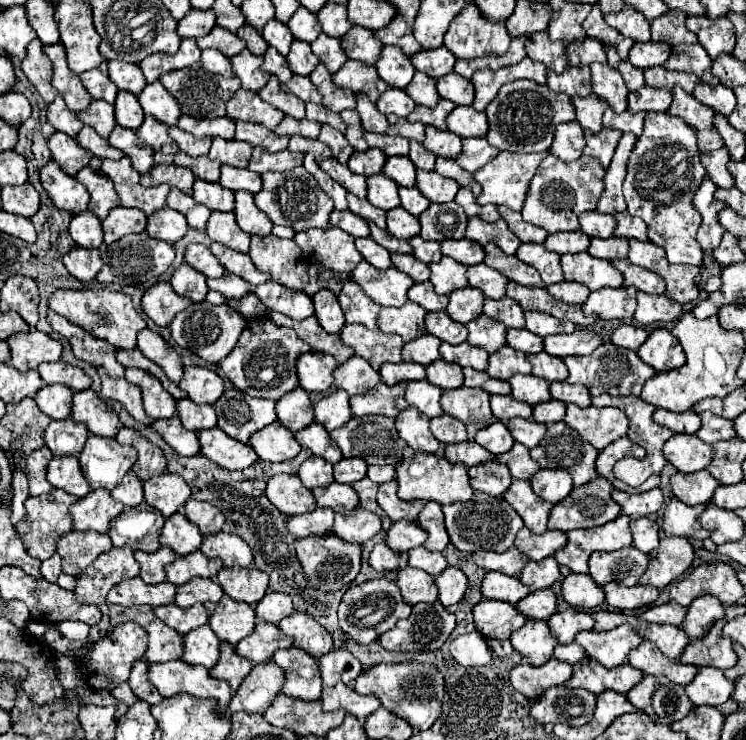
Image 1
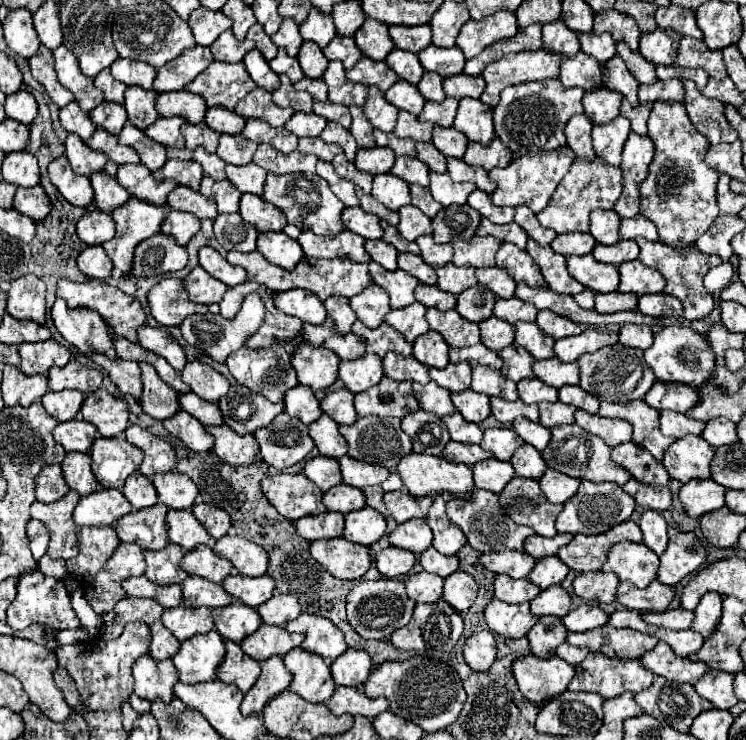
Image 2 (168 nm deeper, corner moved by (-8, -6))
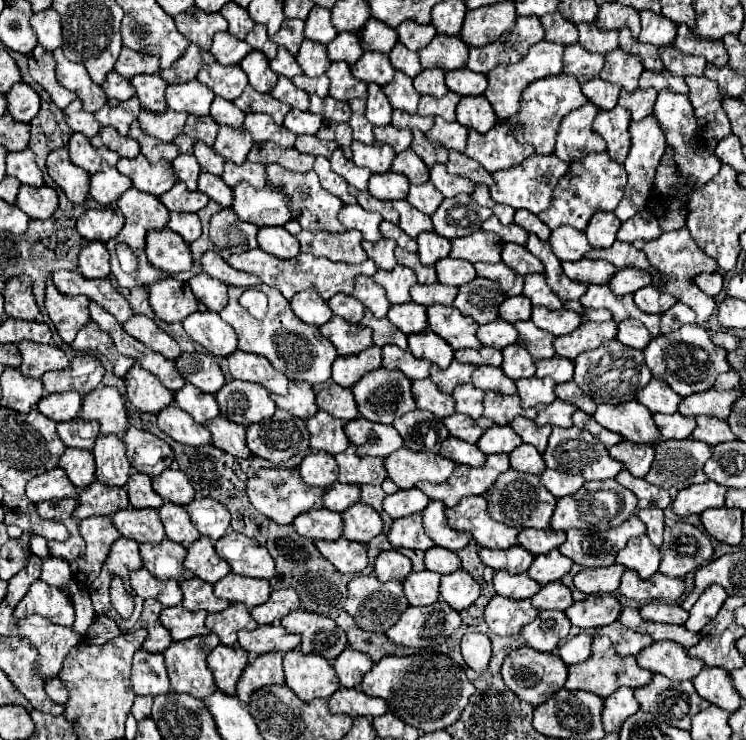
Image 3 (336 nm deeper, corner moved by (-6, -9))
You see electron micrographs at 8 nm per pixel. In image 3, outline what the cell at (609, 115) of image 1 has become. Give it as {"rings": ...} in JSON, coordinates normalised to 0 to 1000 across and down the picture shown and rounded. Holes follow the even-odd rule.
{"rings":[[[853,119],[850,124],[831,124],[831,143],[839,143],[847,151],[847,162],[861,162],[874,154],[877,138],[879,138],[879,122],[858,122]]]}

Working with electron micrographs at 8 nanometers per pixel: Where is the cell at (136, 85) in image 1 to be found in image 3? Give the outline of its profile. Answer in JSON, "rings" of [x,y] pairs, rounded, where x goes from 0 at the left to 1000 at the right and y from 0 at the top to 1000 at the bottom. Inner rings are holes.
{"rings":[[[164,65],[153,95],[158,100],[164,100],[166,105],[177,105],[180,100],[201,100],[201,97],[212,97],[214,95],[214,81],[212,76],[204,73],[190,73],[182,70],[177,65]]]}

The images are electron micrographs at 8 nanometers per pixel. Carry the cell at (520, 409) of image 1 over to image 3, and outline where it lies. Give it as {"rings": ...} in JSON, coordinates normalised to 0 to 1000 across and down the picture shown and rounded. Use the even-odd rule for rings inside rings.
{"rings":[[[651,530],[649,562],[665,573],[684,573],[692,562],[718,565],[718,551],[700,551],[694,532],[678,535],[668,530]]]}

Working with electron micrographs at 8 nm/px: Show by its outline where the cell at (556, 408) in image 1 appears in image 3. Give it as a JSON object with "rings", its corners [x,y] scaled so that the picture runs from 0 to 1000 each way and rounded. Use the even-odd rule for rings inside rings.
{"rings":[[[745,538],[745,543],[740,543],[740,546],[721,546],[718,554],[721,554],[721,562],[716,565],[718,573],[724,573],[724,576],[737,573],[737,576],[764,578],[767,576],[767,565],[764,562],[772,554],[772,549]]]}

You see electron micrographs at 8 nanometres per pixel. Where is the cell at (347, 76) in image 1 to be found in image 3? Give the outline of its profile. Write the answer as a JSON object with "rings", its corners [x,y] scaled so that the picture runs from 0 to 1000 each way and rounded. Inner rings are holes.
{"rings":[[[491,70],[475,89],[472,100],[485,111],[504,111],[507,116],[515,116],[528,105],[528,92],[517,73],[509,70]]]}

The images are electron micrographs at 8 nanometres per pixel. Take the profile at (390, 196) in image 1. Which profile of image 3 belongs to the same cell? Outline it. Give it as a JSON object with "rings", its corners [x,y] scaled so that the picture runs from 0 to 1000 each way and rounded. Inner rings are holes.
{"rings":[[[531,232],[499,235],[493,246],[493,259],[509,270],[539,270],[547,265],[547,241]]]}

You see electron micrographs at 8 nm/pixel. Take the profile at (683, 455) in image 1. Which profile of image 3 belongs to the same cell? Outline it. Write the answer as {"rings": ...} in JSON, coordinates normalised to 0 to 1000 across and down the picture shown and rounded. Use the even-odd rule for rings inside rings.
{"rings":[[[885,595],[879,603],[879,619],[874,624],[866,649],[895,665],[917,662],[928,654],[946,651],[944,624],[952,619],[952,603],[946,597],[917,595]]]}

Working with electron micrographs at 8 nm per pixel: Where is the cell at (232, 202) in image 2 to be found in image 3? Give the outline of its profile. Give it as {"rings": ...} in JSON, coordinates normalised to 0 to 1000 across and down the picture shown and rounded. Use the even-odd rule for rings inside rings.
{"rings":[[[271,232],[268,241],[265,241],[265,257],[271,257],[273,262],[279,262],[279,265],[282,265],[284,270],[290,270],[298,281],[308,281],[311,257],[298,246],[295,238]]]}

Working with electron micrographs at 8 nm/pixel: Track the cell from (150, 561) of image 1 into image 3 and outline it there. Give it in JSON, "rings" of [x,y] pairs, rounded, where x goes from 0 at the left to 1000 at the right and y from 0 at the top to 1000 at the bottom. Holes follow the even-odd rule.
{"rings":[[[225,727],[212,735],[188,735],[188,749],[193,754],[193,768],[198,768],[198,773],[209,781],[233,781],[244,786],[260,778],[247,768],[249,741]]]}

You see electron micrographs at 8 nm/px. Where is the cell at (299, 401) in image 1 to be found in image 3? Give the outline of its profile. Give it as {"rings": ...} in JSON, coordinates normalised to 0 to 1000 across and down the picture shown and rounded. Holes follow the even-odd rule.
{"rings":[[[391,514],[386,532],[381,532],[381,535],[362,532],[362,538],[370,543],[373,551],[386,554],[389,559],[397,559],[405,568],[410,568],[426,557],[426,549],[421,543],[421,527],[413,516]]]}

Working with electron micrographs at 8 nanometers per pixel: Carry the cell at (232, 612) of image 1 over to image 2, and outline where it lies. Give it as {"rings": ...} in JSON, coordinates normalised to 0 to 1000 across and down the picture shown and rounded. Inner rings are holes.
{"rings":[[[314,812],[306,820],[287,820],[284,834],[290,842],[290,853],[300,864],[308,864],[314,869],[324,869],[351,845],[346,826],[322,812]]]}

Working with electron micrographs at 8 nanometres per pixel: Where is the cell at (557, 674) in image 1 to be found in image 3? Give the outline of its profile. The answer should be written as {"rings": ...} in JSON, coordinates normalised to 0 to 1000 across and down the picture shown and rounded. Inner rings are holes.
{"rings":[[[700,873],[686,878],[673,895],[673,919],[676,924],[697,943],[713,954],[724,954],[740,938],[745,938],[761,916],[761,900],[748,884],[740,881],[718,881],[710,873]]]}

